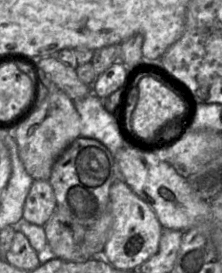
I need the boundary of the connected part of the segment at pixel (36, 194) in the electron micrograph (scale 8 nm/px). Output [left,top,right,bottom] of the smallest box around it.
[23,180,56,226]

